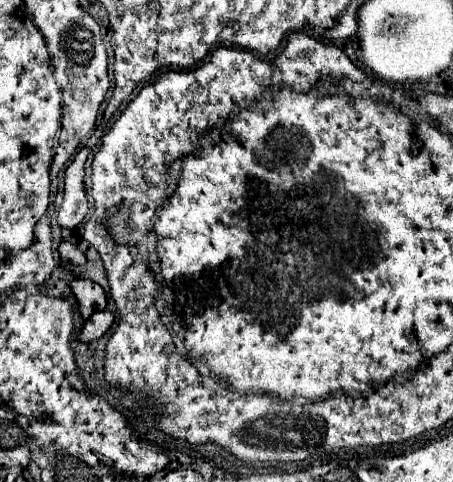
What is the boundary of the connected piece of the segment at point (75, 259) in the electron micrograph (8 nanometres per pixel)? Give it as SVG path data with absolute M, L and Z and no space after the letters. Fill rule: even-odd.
M62 242L60 244L60 260L68 262L68 264L74 264L74 266L86 264L86 256L74 244L70 244L70 242Z

